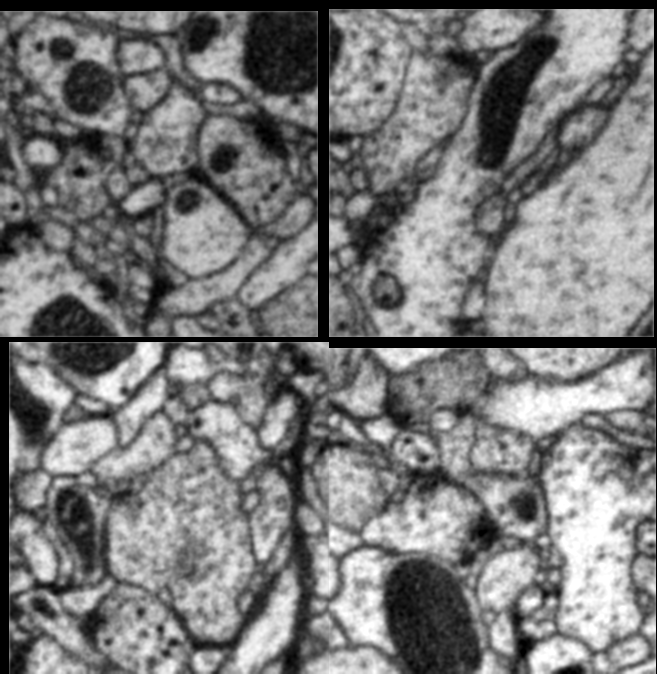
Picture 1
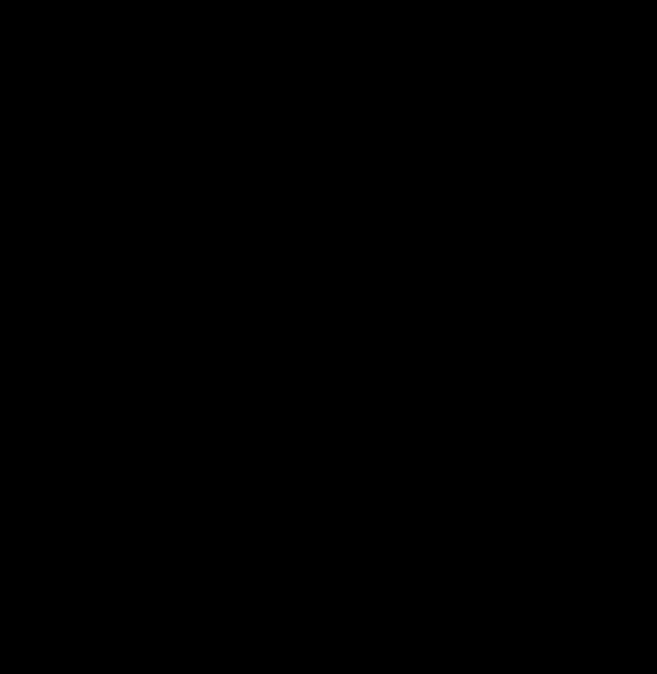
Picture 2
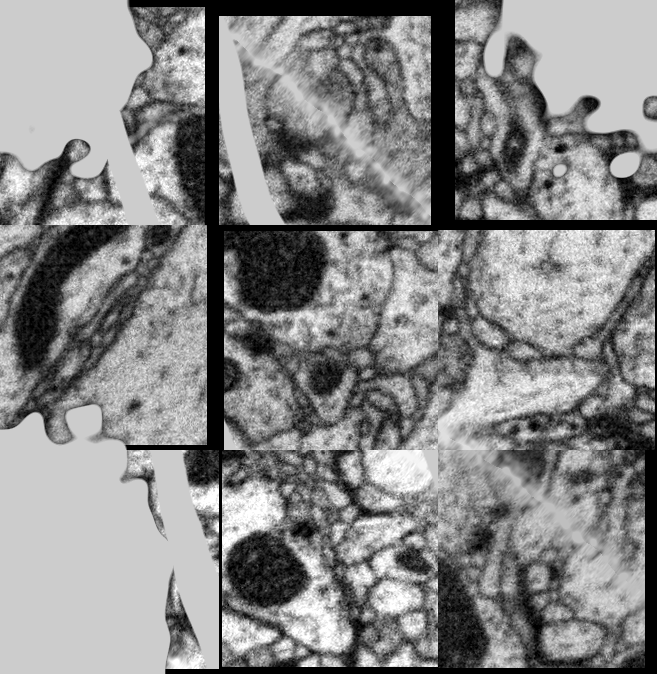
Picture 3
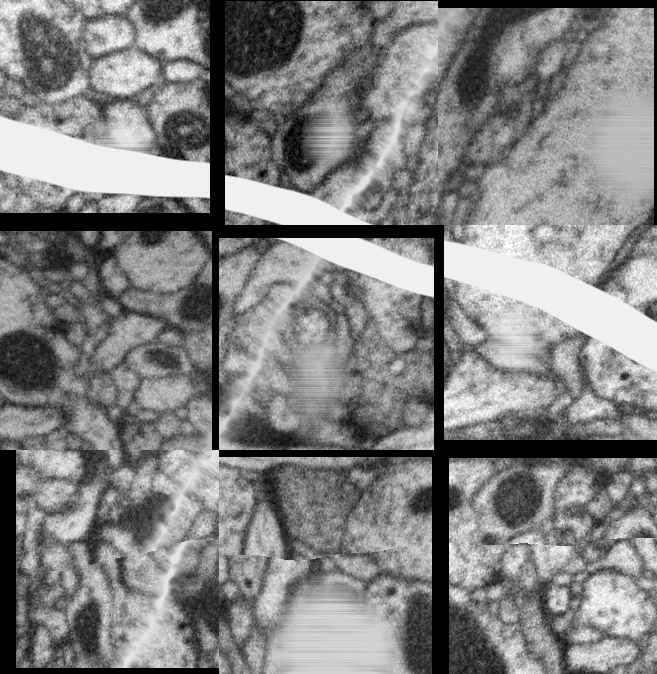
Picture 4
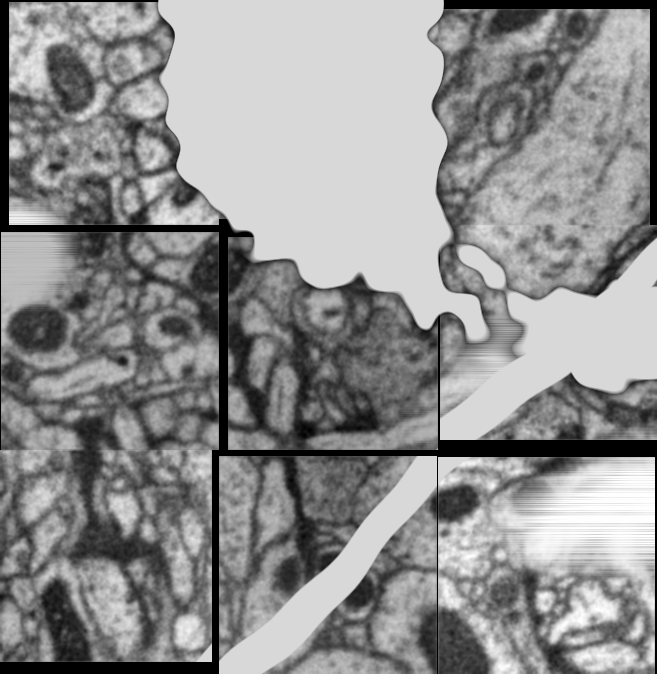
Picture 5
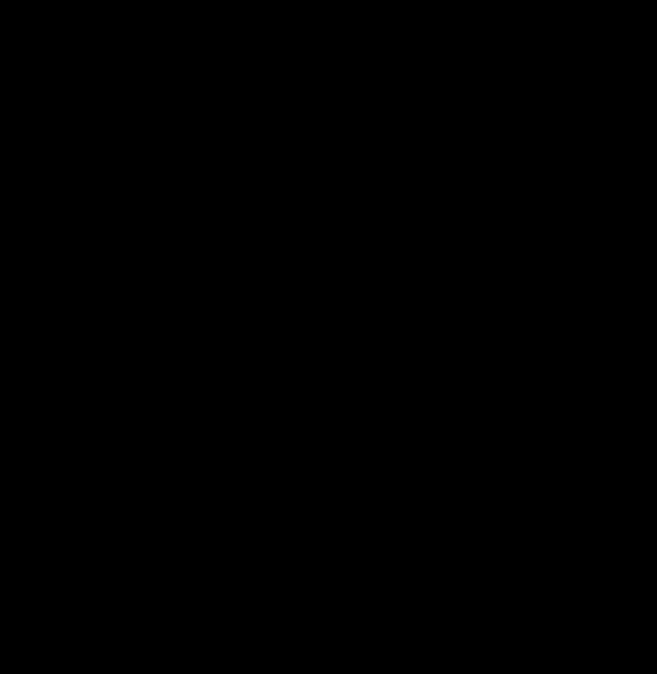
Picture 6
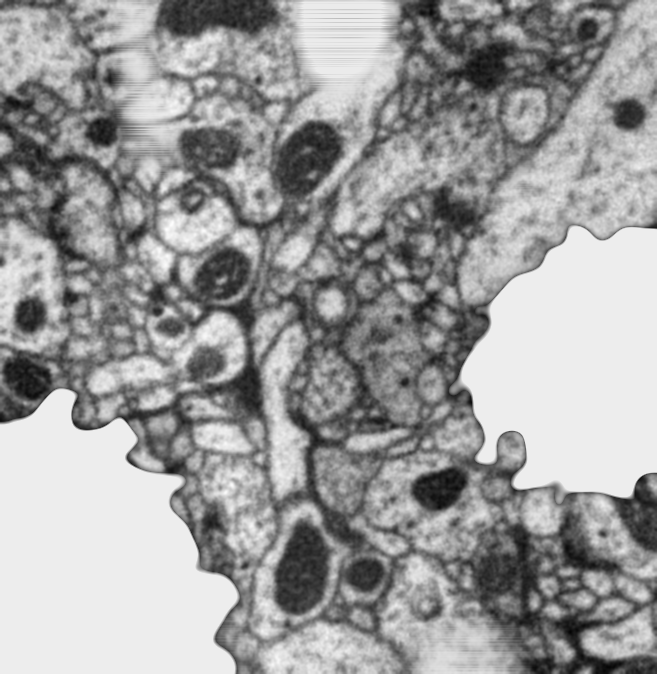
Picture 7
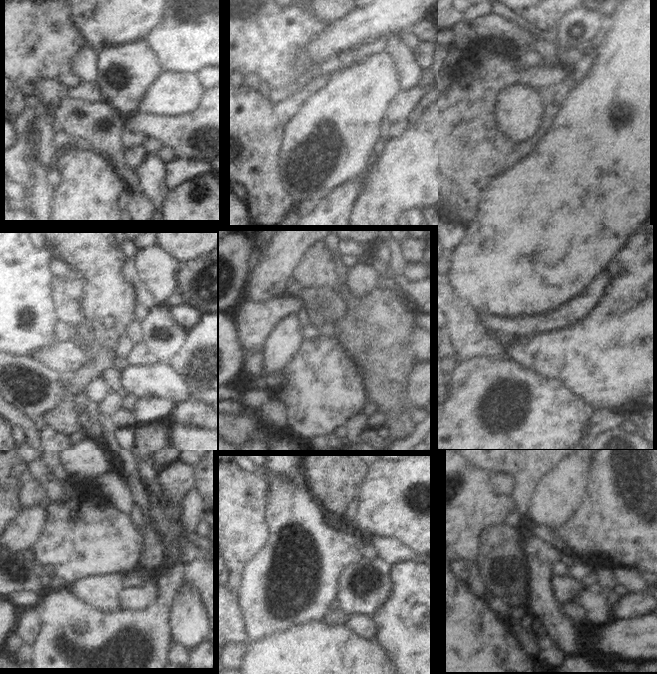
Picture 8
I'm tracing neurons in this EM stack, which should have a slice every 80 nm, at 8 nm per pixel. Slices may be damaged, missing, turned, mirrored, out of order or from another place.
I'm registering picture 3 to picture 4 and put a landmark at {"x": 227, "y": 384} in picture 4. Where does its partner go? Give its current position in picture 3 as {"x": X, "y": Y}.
{"x": 263, "y": 141}

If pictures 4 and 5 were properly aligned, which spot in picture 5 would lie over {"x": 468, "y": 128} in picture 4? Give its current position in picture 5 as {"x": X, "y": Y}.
{"x": 454, "y": 151}

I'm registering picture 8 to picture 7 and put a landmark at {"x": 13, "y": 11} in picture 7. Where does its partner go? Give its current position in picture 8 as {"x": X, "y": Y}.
{"x": 18, "y": 6}

